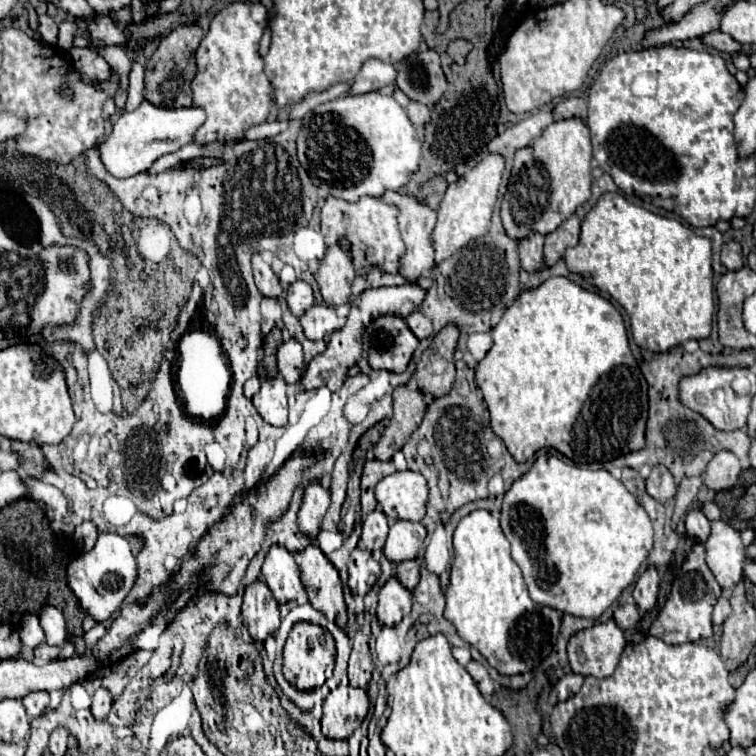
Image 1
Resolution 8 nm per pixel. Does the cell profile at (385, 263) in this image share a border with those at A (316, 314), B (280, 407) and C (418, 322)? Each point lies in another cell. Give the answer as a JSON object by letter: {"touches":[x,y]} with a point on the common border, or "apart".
{"A":"apart","B":"apart","C":"apart"}

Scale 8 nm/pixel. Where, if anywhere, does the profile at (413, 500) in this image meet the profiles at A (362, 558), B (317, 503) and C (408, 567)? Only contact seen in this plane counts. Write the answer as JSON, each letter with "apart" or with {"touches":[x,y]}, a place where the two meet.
{"A":"apart","B":"apart","C":"apart"}

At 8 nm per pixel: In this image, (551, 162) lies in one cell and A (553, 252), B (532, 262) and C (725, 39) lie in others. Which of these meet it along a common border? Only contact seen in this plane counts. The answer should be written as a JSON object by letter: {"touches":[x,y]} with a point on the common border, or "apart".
{"A":{"touches":[560,224]},"B":{"touches":[530,233]},"C":"apart"}

